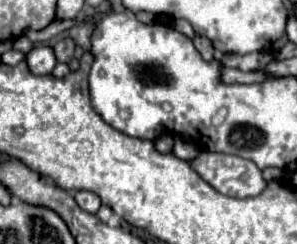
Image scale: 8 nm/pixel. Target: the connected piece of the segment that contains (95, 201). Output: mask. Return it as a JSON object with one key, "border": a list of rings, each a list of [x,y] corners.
{"border":[[[79,190],[79,192],[75,192],[73,198],[79,204],[79,208],[83,208],[85,212],[91,212],[91,214],[95,214],[101,206],[99,196],[95,192],[89,192],[89,190]]]}

